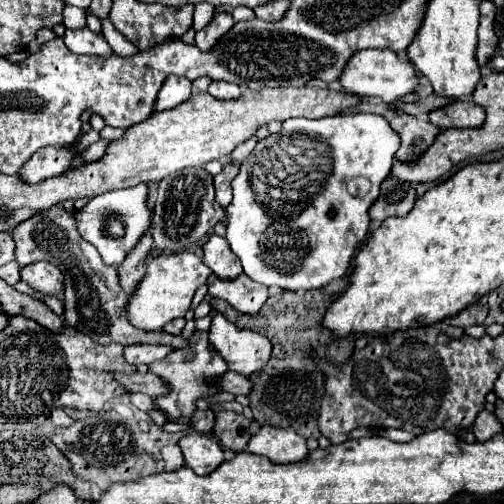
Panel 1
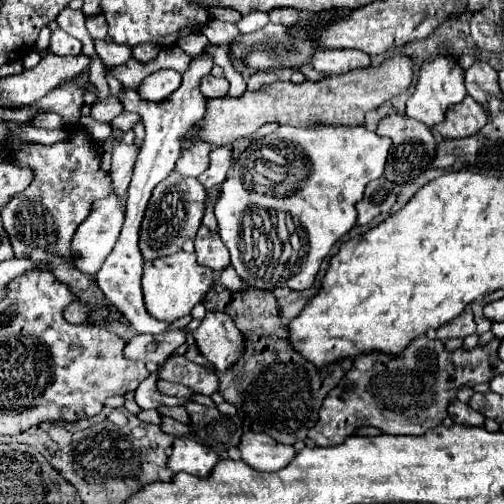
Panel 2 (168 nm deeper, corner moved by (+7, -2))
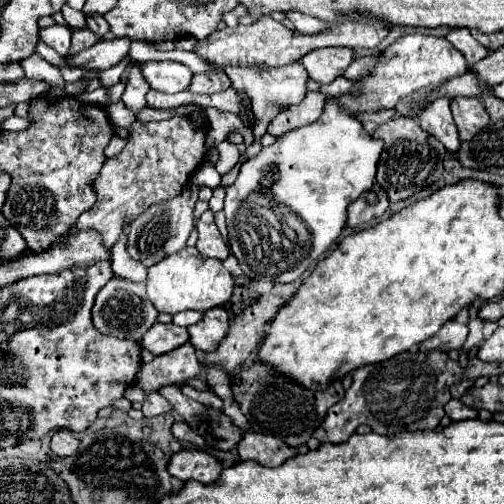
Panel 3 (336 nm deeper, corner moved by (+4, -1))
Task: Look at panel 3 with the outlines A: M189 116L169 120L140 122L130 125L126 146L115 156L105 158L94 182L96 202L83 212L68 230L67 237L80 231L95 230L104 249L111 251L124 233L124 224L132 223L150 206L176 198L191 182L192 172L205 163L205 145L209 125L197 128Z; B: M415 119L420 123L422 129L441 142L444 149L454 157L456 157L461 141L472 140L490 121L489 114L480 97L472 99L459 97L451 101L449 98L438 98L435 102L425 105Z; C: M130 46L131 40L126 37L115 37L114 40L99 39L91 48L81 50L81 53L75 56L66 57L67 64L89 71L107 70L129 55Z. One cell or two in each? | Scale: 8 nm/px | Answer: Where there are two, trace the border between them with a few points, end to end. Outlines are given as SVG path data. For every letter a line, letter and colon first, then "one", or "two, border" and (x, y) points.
A: one
B: two, border (450, 101), (450, 111), (460, 141)
C: one

